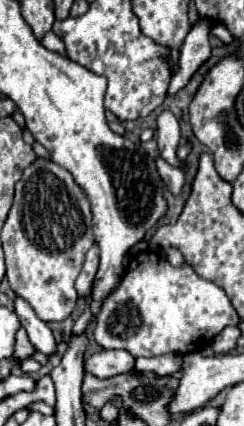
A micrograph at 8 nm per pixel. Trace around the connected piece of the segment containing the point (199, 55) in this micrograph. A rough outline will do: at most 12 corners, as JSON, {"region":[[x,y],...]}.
{"region":[[199,20],[181,46],[167,96],[177,94],[211,58],[211,24]]}

